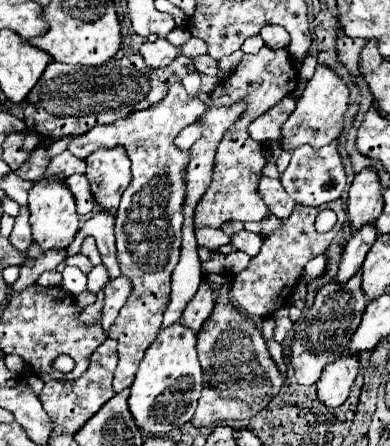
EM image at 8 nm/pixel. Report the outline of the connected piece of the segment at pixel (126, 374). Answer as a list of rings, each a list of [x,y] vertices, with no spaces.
[[[173,84],[167,96],[147,110],[133,112],[109,126],[95,126],[83,136],[77,136],[69,144],[69,152],[77,158],[87,158],[93,150],[101,146],[123,146],[131,160],[133,180],[123,192],[121,206],[115,214],[115,238],[117,238],[117,260],[123,276],[133,284],[133,290],[115,318],[109,338],[117,340],[119,364],[113,378],[113,390],[121,392],[131,386],[135,372],[145,350],[157,336],[163,320],[163,312],[169,304],[171,292],[171,272],[179,262],[181,248],[181,226],[183,226],[183,196],[187,190],[185,174],[189,150],[181,150],[175,144],[177,134],[191,122],[195,122],[207,106],[191,98],[183,84]]]

